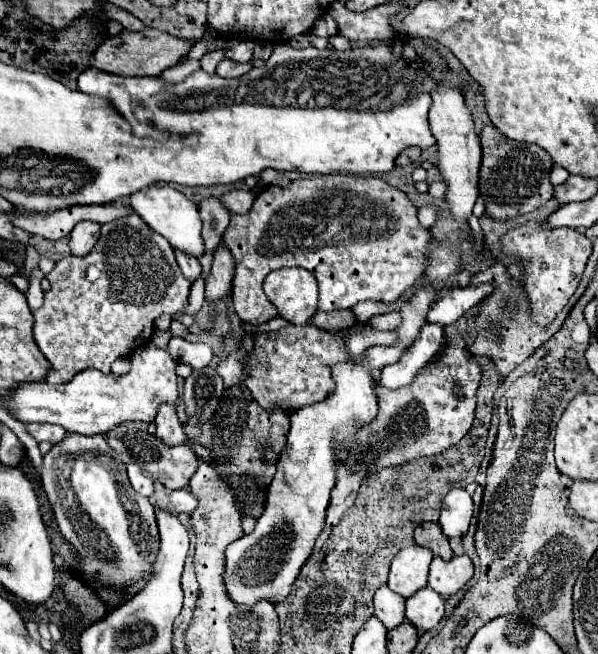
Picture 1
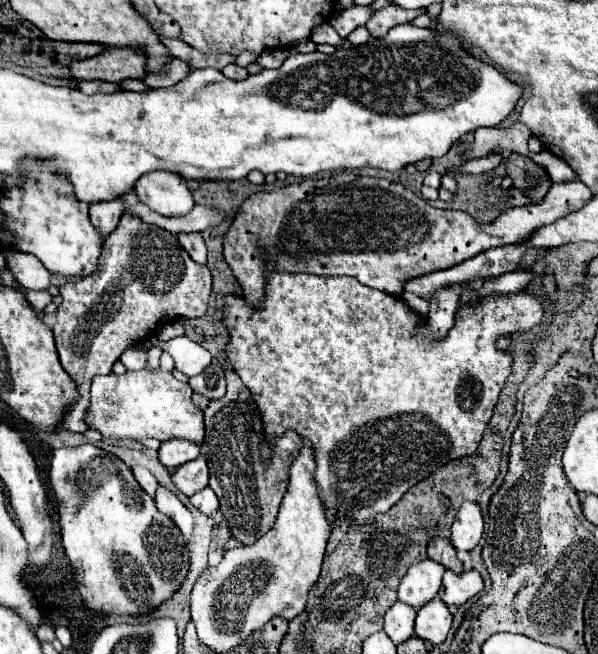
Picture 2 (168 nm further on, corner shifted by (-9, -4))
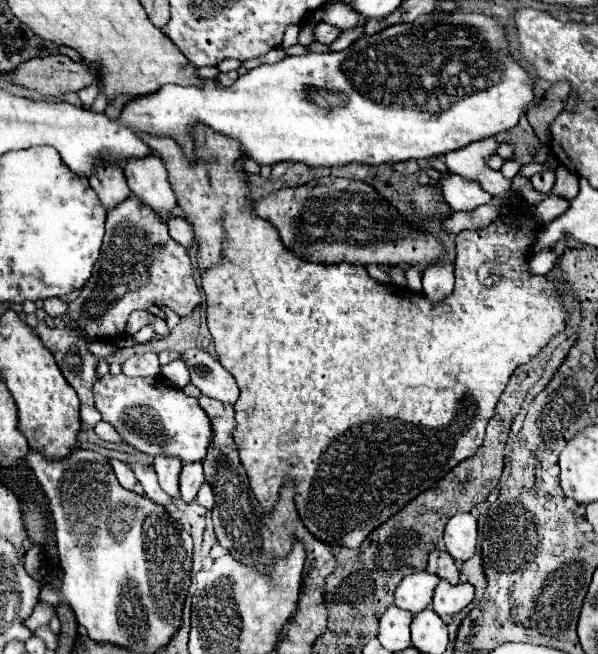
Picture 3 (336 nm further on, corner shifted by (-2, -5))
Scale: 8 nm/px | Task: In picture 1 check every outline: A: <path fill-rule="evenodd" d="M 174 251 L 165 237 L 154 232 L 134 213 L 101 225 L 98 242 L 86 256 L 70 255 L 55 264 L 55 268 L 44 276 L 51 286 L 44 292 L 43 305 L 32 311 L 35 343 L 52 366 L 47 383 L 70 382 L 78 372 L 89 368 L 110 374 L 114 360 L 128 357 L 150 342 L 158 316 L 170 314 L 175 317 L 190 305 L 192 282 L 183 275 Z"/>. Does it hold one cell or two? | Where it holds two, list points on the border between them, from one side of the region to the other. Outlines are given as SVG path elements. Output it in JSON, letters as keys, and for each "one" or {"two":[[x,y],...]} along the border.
{"A":"one"}

